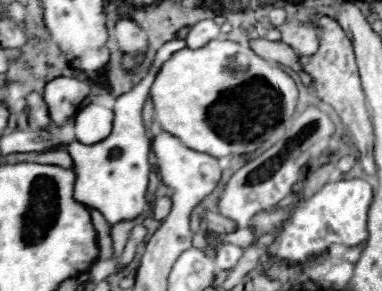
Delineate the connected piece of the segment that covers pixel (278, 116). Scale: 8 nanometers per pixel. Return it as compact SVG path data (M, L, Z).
M212 40L200 50L182 48L172 54L172 58L158 72L150 90L150 98L154 100L154 120L160 124L160 128L180 138L182 144L190 150L222 158L258 150L262 144L262 140L258 138L268 128L274 128L282 122L284 110L290 110L290 114L294 112L298 102L298 88L296 82L282 68L260 58L250 46L242 46L230 40Z

